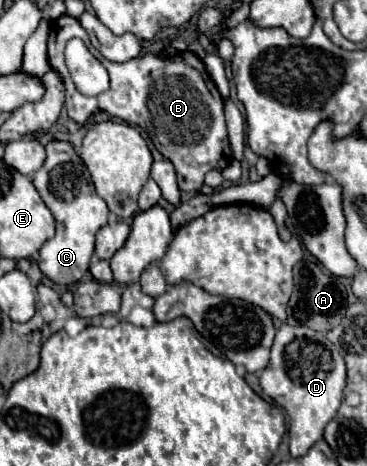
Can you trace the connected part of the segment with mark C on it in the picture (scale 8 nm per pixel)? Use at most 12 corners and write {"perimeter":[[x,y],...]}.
{"perimeter":[[69,142],[31,180],[57,222],[39,250],[55,284],[87,270],[109,220]]}

